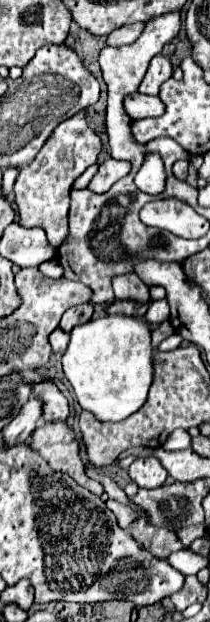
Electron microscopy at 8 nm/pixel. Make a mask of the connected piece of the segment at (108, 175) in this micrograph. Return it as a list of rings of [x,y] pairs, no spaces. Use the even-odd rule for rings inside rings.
[[[108,158],[106,162],[100,164],[96,176],[92,178],[92,182],[88,184],[88,188],[92,192],[106,192],[110,190],[110,186],[124,178],[126,174],[130,172],[130,162],[122,162],[122,160],[114,160],[114,158]]]

